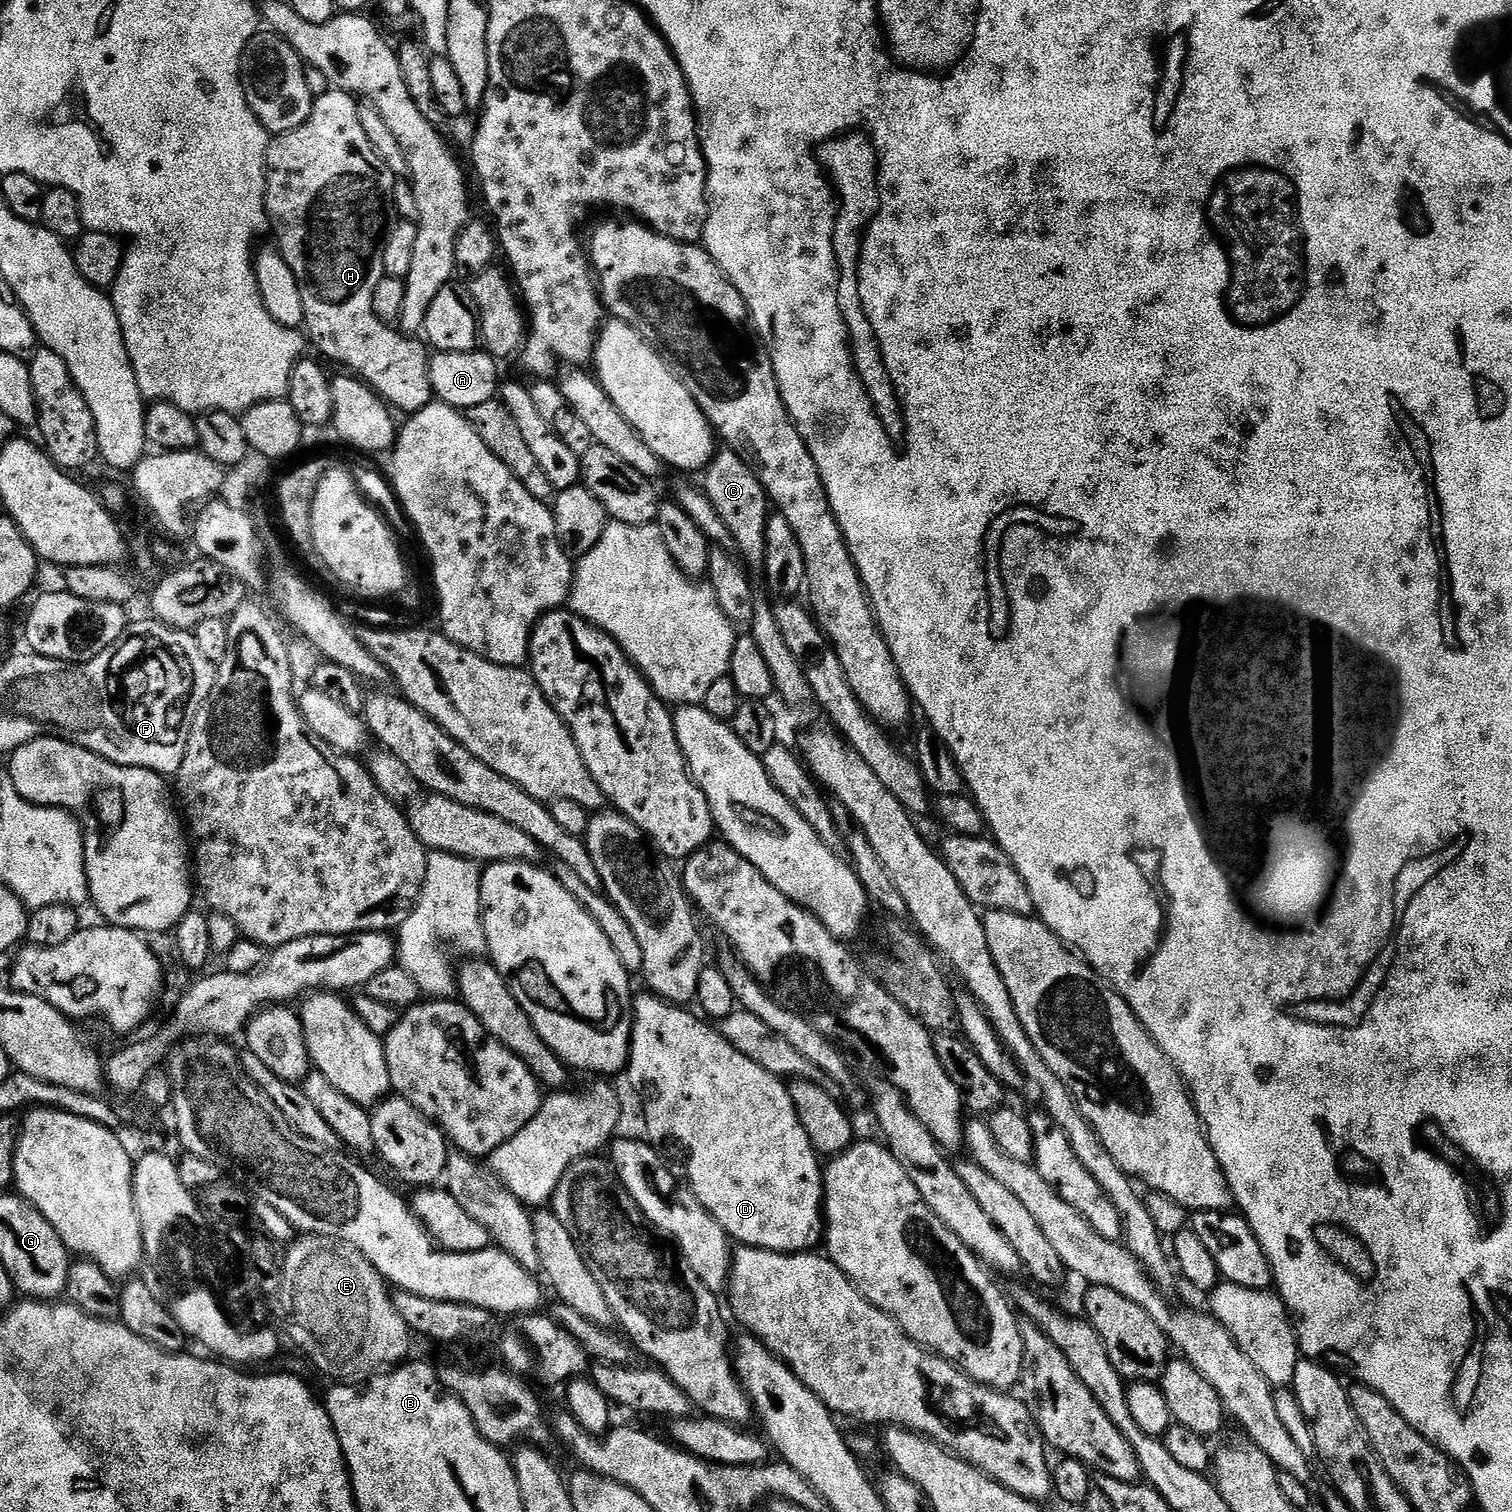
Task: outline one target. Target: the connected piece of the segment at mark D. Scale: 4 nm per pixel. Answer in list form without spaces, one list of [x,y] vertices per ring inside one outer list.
[[[651,994],[643,995],[644,996],[637,995],[632,1002],[632,1045],[628,1047],[628,1066],[626,1069],[626,1077],[628,1076],[629,1082],[632,1083],[633,1090],[636,1091],[637,1098],[640,1099],[640,1108],[644,1111],[645,1122],[652,1128],[672,1128],[673,1134],[676,1135],[686,1147],[688,1147],[689,1181],[687,1180],[687,1183],[690,1185],[692,1195],[696,1196],[700,1205],[702,1205],[702,1207],[704,1207],[706,1211],[709,1212],[709,1214],[712,1215],[712,1217],[715,1218],[716,1221],[725,1228],[725,1230],[728,1231],[729,1237],[731,1237],[737,1245],[745,1248],[761,1248],[767,1252],[786,1252],[789,1254],[793,1252],[813,1251],[813,1249],[817,1247],[815,1244],[818,1243],[819,1240],[821,1243],[822,1237],[826,1232],[826,1225],[824,1222],[824,1173],[822,1171],[821,1157],[818,1155],[816,1147],[810,1142],[810,1138],[806,1134],[806,1130],[798,1118],[796,1107],[788,1093],[788,1084],[785,1083],[781,1077],[770,1074],[766,1070],[762,1070],[762,1066],[757,1066],[755,1062],[750,1062],[750,1058],[746,1058],[746,1054],[738,1054],[738,1050],[734,1050],[734,1046],[730,1046],[730,1042],[726,1042],[726,1038],[720,1035],[719,1031],[717,1031],[711,1023],[705,1022],[699,1015],[696,1015],[697,1017],[691,1016],[691,1014],[688,1013],[689,1009],[687,1007],[670,1004],[667,1000],[661,1000],[659,996]]]

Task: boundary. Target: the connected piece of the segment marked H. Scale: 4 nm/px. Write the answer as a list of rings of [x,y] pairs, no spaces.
[[[329,90],[326,94],[313,99],[310,118],[306,118],[306,122],[302,122],[302,126],[298,126],[289,132],[273,135],[269,139],[266,158],[264,159],[264,211],[268,214],[270,232],[276,235],[275,247],[290,266],[290,270],[298,282],[298,294],[302,294],[302,310],[304,311],[303,327],[308,328],[308,332],[306,331],[307,339],[311,343],[312,340],[316,343],[316,348],[321,352],[321,354],[319,353],[321,357],[329,356],[334,363],[341,364],[344,367],[341,369],[347,370],[353,377],[363,380],[385,404],[393,409],[401,408],[404,414],[411,414],[421,412],[426,405],[433,403],[434,400],[430,378],[428,377],[430,352],[423,343],[420,343],[421,345],[415,344],[412,341],[415,339],[409,338],[395,327],[384,324],[374,314],[374,286],[378,286],[380,279],[385,276],[384,267],[382,266],[382,250],[384,249],[384,237],[390,227],[388,207],[390,209],[393,207],[393,191],[398,180],[374,150],[370,138],[366,138],[366,130],[362,130],[362,122],[360,121],[360,110],[361,105],[358,103],[357,97],[352,96],[349,92]]]

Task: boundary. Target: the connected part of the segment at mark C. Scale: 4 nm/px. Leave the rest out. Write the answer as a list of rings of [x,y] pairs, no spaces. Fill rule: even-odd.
[[[731,450],[717,451],[709,461],[708,467],[703,469],[703,476],[704,497],[708,499],[710,506],[714,506],[714,510],[718,510],[718,518],[722,518],[726,530],[730,530],[730,541],[733,545],[736,544],[737,550],[740,551],[739,559],[749,569],[763,569],[770,501],[762,482],[753,474],[751,466],[739,454]]]

